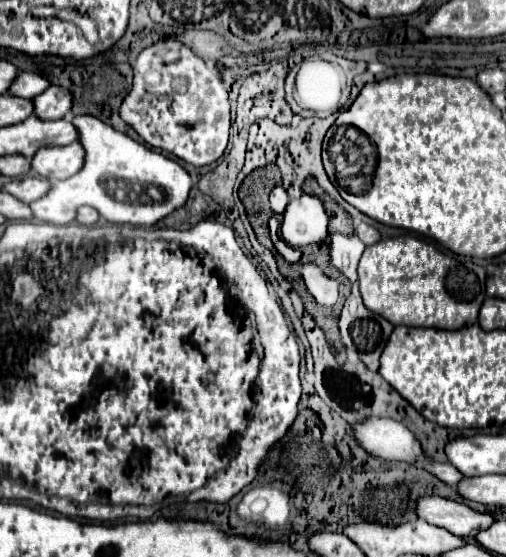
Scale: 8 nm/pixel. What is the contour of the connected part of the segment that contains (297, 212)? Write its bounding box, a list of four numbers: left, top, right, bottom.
[282,194,328,248]

